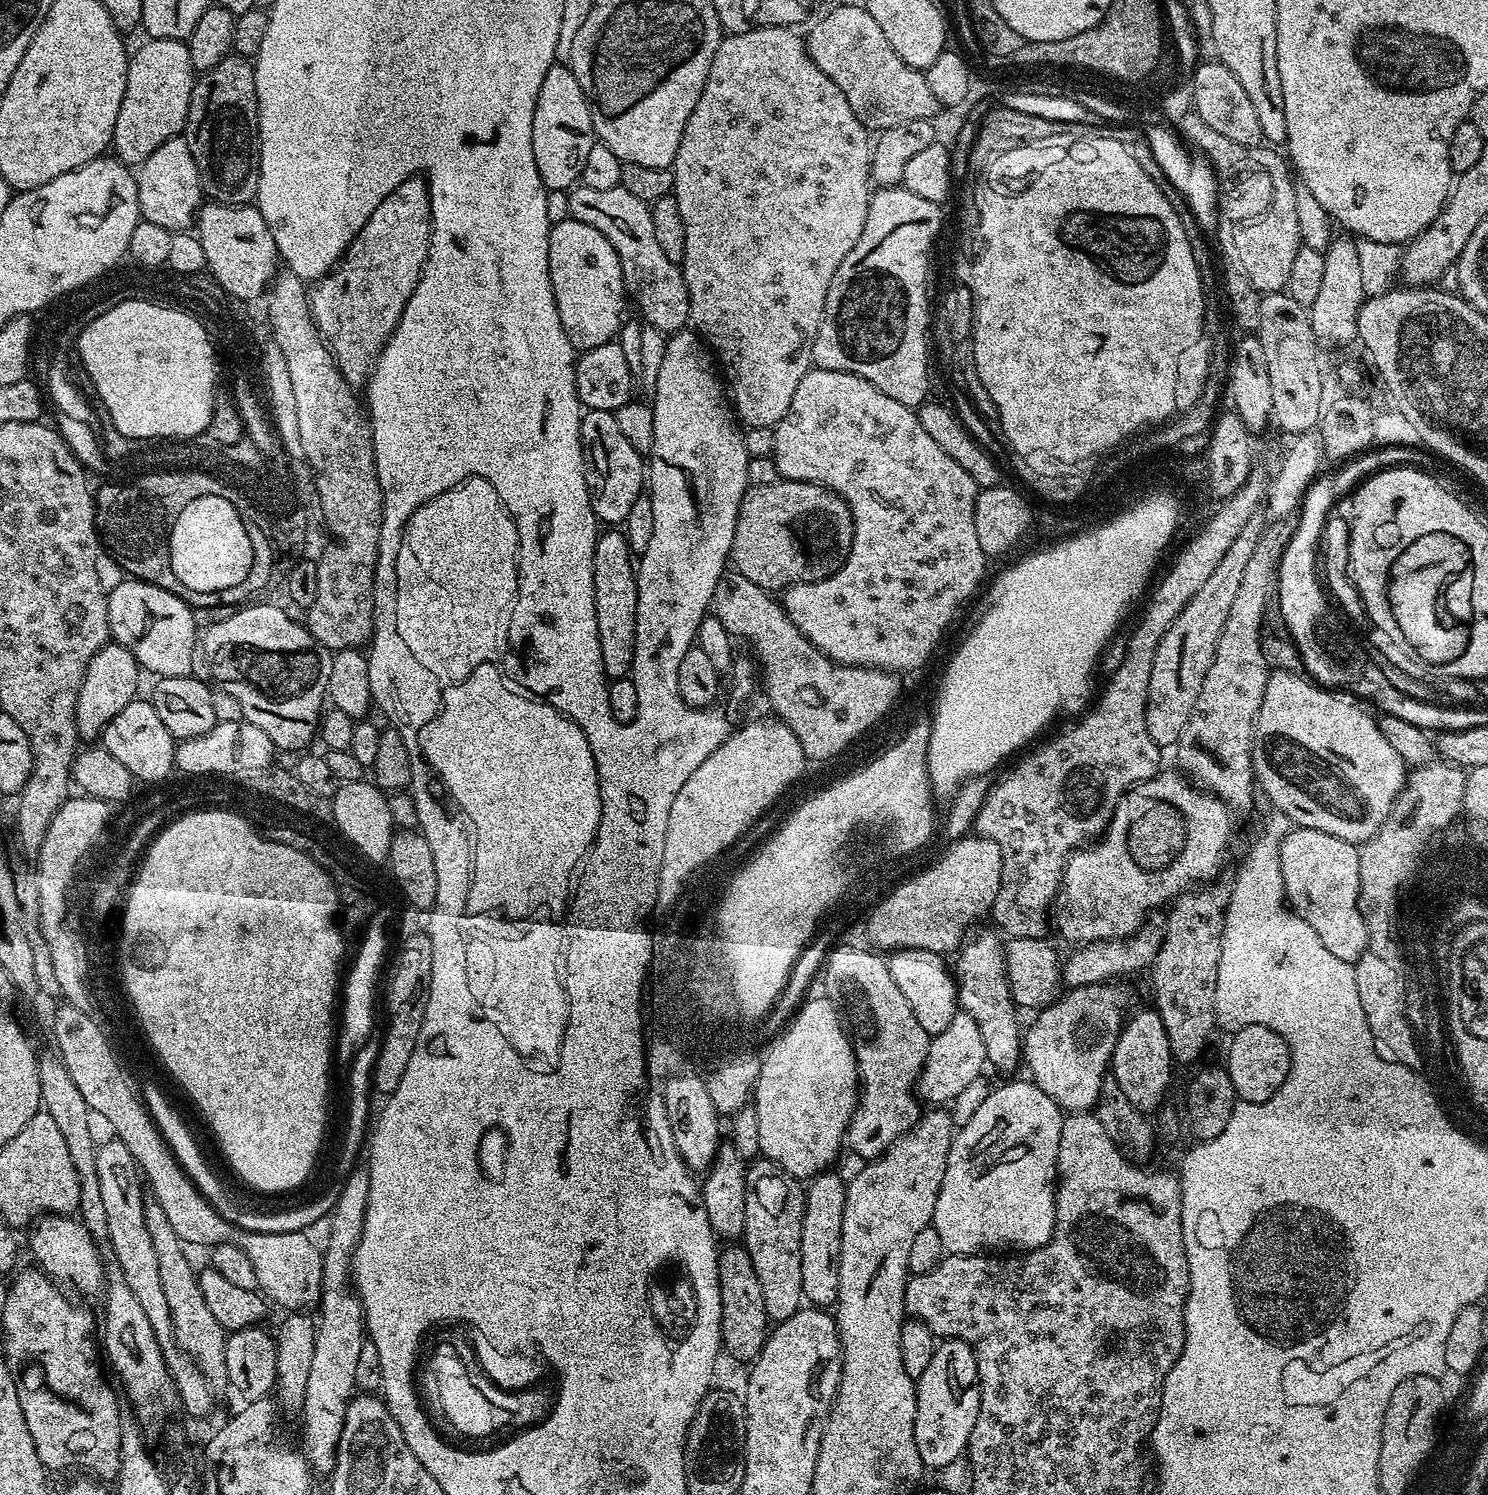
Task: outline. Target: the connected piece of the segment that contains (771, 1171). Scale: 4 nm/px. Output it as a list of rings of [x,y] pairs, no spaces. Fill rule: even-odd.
[[[756,1158],[747,1165],[745,1190],[742,1243],[750,1254],[750,1262],[754,1262],[758,1283],[762,1285],[768,1319],[779,1322],[790,1318],[805,1303],[802,1294],[802,1214],[806,1188],[773,1160]]]

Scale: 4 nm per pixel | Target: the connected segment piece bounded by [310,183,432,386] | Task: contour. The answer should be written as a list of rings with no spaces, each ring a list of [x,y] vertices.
[[[411,183],[400,184],[387,198],[386,206],[381,206],[374,210],[374,214],[362,226],[362,230],[358,230],[358,234],[350,242],[348,251],[345,252],[342,259],[332,269],[327,276],[320,277],[310,288],[310,303],[312,306],[312,316],[316,319],[316,326],[320,329],[320,335],[324,337],[332,354],[336,358],[336,365],[339,366],[340,372],[346,378],[349,386],[367,385],[368,378],[372,374],[372,365],[376,363],[380,352],[384,348],[384,343],[392,337],[392,331],[398,326],[398,322],[402,318],[402,314],[406,310],[406,302],[410,298],[410,294],[414,294],[414,290],[420,281],[420,275],[424,272],[424,264],[428,260],[428,243],[430,242],[430,234],[432,233],[432,209],[424,206],[424,208],[412,208],[412,187]]]

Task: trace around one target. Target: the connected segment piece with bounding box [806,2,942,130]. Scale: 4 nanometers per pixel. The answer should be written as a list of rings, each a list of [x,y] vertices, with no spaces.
[[[863,3],[840,4],[830,9],[813,26],[812,33],[807,33],[806,43],[814,63],[846,94],[850,110],[854,110],[865,128],[883,130],[915,120],[932,120],[941,111],[942,106],[934,98],[924,72],[910,67],[894,54],[894,46],[882,34],[882,26],[870,18]]]

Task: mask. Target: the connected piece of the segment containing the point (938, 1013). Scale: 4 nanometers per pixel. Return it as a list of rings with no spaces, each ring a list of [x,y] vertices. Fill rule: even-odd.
[[[902,948],[893,951],[887,957],[890,978],[894,978],[898,990],[902,990],[906,1002],[910,1002],[910,1010],[914,1010],[914,1018],[918,1018],[922,1030],[926,1030],[929,1037],[942,1034],[946,1026],[950,1026],[950,1018],[958,1010],[958,981],[950,971],[943,955],[930,950],[914,950]]]

